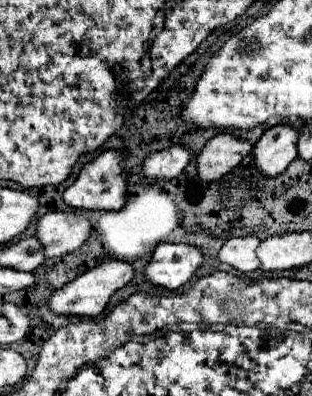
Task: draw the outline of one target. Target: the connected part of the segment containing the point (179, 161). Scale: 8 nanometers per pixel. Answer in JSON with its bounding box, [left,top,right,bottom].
[141,145,191,179]

